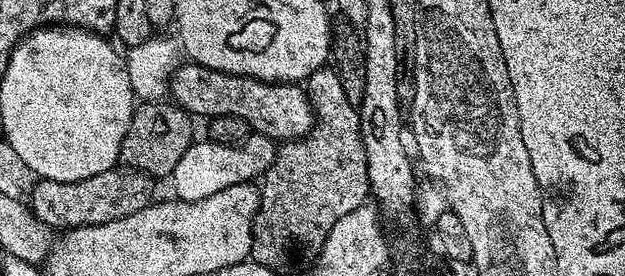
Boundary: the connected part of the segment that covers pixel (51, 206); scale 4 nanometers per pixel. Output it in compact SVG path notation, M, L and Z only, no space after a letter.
M125 168L102 171L77 182L57 182L56 179L38 179L29 197L29 207L40 224L55 230L66 230L81 225L99 225L128 217L146 207L151 198L150 177Z

